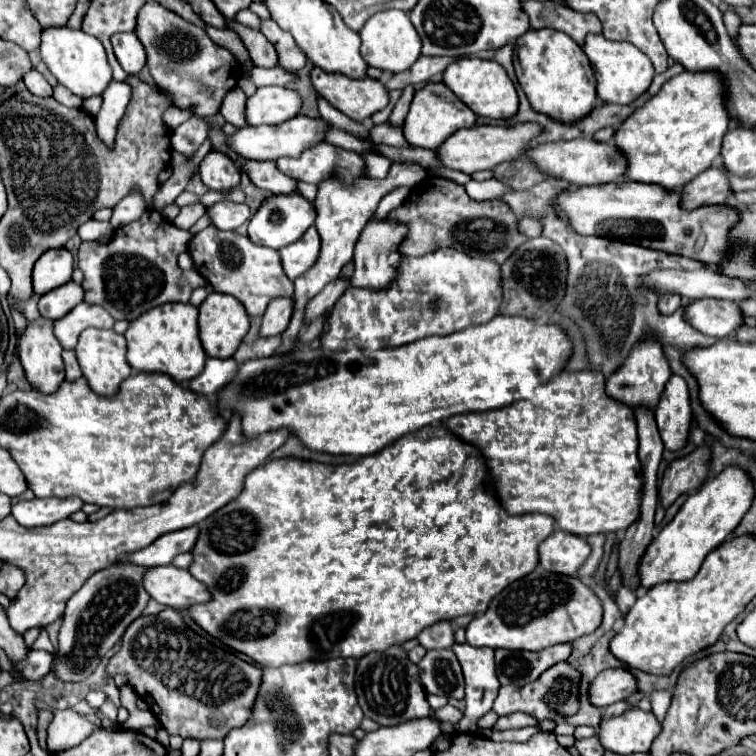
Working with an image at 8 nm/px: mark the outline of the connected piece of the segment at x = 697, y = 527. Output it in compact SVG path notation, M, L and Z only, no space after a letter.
M726 467L720 475L708 479L704 487L700 487L686 499L676 517L646 547L644 557L638 563L640 587L650 589L666 581L692 579L698 573L704 557L734 533L740 519L750 509L752 499L754 499L754 485L748 473L744 473L738 467Z

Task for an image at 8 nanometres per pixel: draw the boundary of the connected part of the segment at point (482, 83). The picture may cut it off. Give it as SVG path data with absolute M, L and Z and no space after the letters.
M462 57L450 63L444 71L444 83L478 115L488 119L510 119L518 111L518 93L504 67L496 61Z

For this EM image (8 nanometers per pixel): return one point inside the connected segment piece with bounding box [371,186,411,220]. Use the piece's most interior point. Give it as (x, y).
(395, 198)

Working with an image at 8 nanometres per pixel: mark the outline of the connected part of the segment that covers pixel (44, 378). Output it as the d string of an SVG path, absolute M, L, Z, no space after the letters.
M38 317L34 321L28 321L28 325L20 331L18 339L18 355L22 361L22 367L26 371L26 379L30 385L42 393L54 393L58 385L64 381L64 363L62 363L62 345L58 343L54 335L54 321L46 317Z

